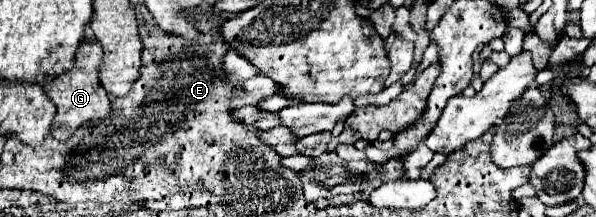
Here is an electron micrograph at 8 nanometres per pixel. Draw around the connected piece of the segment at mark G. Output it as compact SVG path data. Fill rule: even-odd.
M85 39L83 45L79 45L79 51L75 55L75 67L65 75L61 75L53 81L47 81L45 93L57 107L57 115L55 115L53 129L51 129L51 135L57 141L67 141L81 125L91 123L91 121L99 121L99 119L107 119L111 115L109 95L103 89L103 85L99 83L99 75L95 75L101 61L103 61L101 45L99 43L89 43Z

